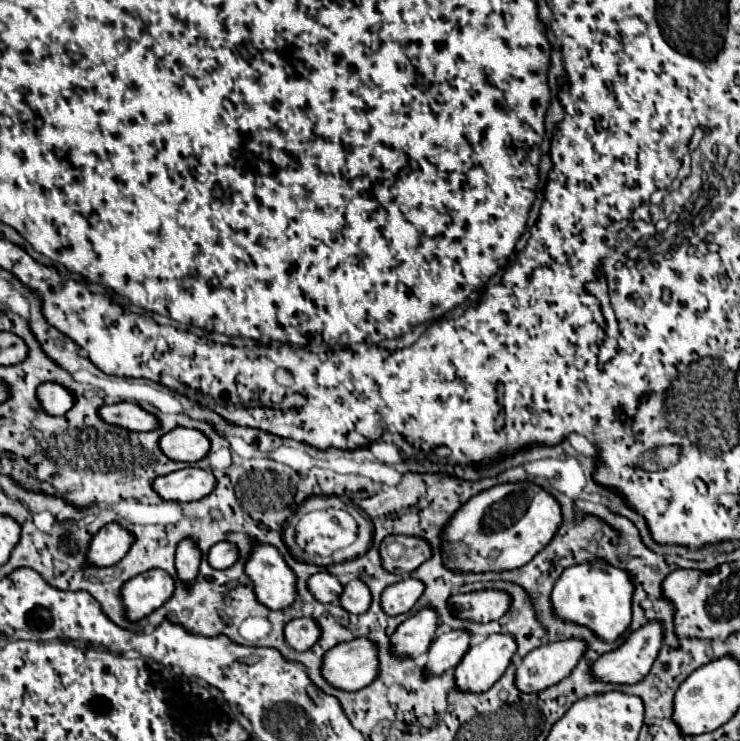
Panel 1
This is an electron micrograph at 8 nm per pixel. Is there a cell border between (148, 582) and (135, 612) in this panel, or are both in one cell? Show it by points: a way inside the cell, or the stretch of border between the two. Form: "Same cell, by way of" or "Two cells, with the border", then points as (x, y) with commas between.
Same cell, by way of (140, 588), (132, 596)

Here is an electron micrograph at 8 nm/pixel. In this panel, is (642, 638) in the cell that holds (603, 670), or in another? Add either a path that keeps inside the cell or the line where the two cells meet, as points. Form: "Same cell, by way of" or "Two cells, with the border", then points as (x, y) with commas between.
Same cell, by way of (623, 657)

